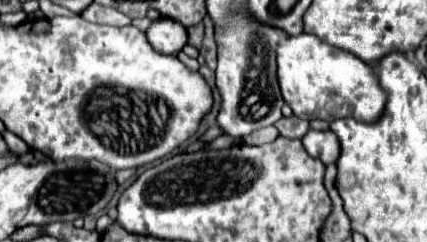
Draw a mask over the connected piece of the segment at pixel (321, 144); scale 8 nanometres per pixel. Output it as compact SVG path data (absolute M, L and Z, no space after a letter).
M308 130L306 136L302 138L302 144L306 148L306 152L312 156L312 158L318 158L322 160L324 164L330 164L330 162L336 162L338 156L340 156L340 144L338 144L338 138L334 132L330 130Z

